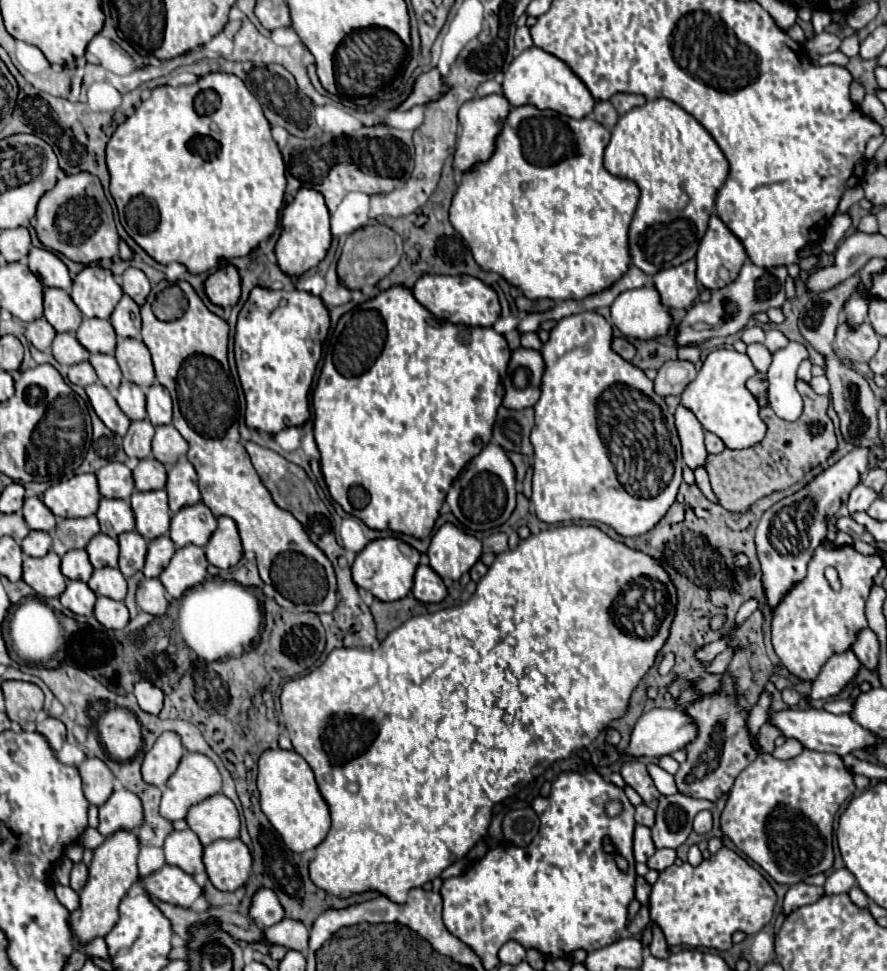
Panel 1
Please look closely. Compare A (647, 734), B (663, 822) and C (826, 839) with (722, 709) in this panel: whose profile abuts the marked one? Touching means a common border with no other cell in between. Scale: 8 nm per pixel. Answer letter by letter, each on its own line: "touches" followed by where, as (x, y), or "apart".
A: touches (697, 726)
B: touches (695, 797)
C: touches (742, 770)

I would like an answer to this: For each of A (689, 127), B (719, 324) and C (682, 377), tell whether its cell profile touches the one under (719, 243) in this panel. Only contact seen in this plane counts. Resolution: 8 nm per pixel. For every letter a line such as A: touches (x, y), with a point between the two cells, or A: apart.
A: touches (703, 235)
B: touches (733, 281)
C: apart

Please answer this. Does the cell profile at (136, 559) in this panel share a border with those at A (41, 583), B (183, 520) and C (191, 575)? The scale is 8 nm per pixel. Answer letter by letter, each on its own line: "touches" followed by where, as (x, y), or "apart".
A: apart
B: apart
C: apart

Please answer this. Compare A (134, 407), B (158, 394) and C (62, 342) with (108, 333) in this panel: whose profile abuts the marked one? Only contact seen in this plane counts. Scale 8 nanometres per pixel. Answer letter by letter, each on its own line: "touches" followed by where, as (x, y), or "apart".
A: apart
B: apart
C: touches (82, 344)

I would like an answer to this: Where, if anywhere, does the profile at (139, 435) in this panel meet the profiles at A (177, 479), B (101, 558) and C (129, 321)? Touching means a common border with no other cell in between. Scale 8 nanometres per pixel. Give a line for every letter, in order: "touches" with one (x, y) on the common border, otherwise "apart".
A: apart
B: apart
C: apart

